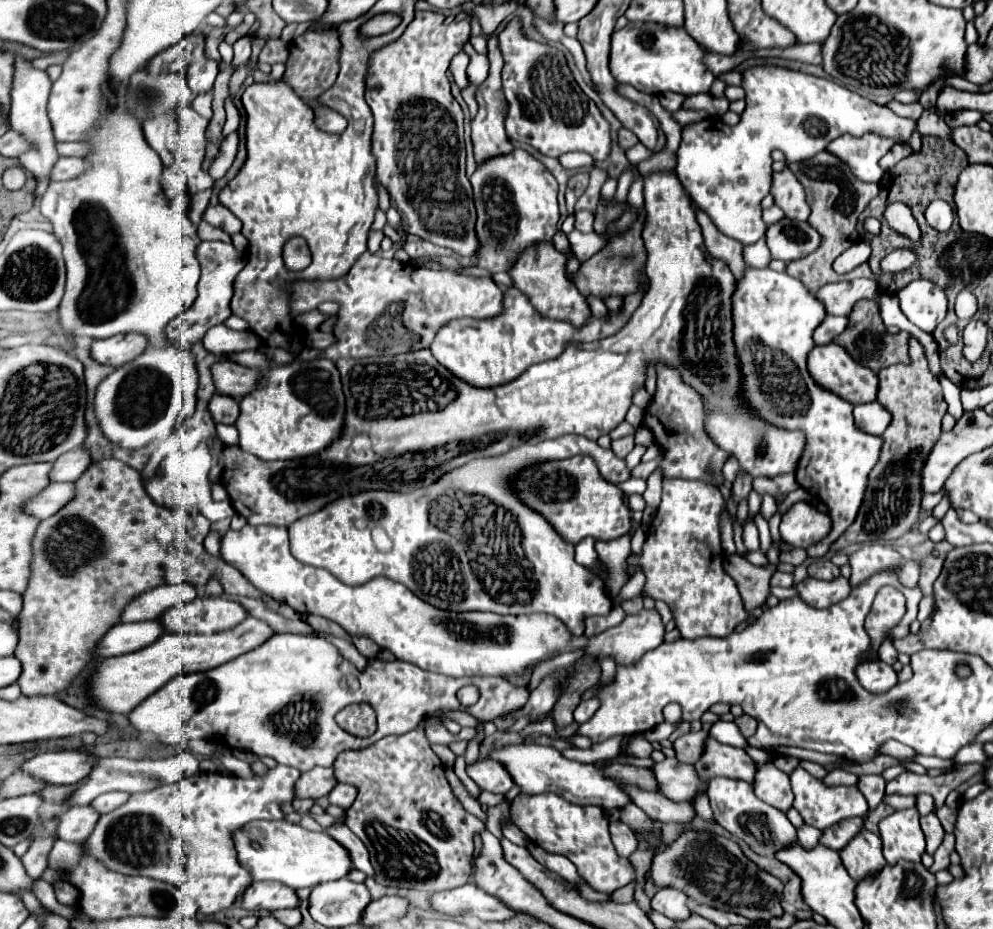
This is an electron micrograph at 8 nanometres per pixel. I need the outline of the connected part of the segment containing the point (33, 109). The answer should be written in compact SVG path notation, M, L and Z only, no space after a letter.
M15 56L15 72L13 72L13 86L11 86L11 126L19 130L25 138L33 142L33 148L19 156L21 164L25 170L29 170L35 180L49 180L51 166L59 160L57 148L55 148L55 138L51 132L51 122L47 114L47 98L51 92L51 80L45 70L37 70L31 66L29 60Z

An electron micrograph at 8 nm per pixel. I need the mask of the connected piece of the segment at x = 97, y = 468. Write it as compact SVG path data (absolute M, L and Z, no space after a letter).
M109 458L91 464L87 472L77 480L77 496L55 516L43 520L33 540L33 562L29 588L23 594L23 608L17 616L19 646L15 656L23 664L23 672L17 680L23 696L55 696L63 692L79 676L79 672L95 656L99 640L109 628L121 622L125 606L139 594L163 586L189 582L203 590L211 578L217 578L229 596L245 596L263 602L269 610L283 618L295 620L299 614L283 602L275 602L259 588L251 586L241 572L227 566L221 558L211 556L203 548L203 540L211 530L211 522L201 514L183 514L183 510L171 510L155 504L145 492L141 474L131 466Z

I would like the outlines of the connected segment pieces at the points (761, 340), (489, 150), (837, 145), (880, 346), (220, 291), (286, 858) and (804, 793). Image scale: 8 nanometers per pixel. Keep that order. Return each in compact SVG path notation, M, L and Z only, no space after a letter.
M698 208L696 216L709 256L725 262L733 276L741 278L733 294L733 324L737 354L745 378L743 398L759 412L759 418L765 418L777 428L805 432L807 446L795 474L797 482L831 510L831 534L807 550L811 558L823 558L829 554L831 542L835 542L851 526L851 522L855 522L855 514L859 512L867 490L869 472L879 460L883 438L859 430L851 414L853 404L815 384L807 370L807 354L815 346L813 332L823 322L823 316L827 316L825 306L815 298L815 294L811 294L801 280L791 278L787 272L779 274L771 268L745 270L741 256L743 244L721 234L713 226L711 218Z
M495 34L488 38L488 60L491 62L491 70L487 80L479 86L477 92L477 102L479 102L479 112L471 122L471 140L475 146L475 160L479 164L487 162L487 158L495 158L495 156L503 156L503 154L511 154L513 152L513 144L509 142L507 134L505 134L505 96L501 92L501 68L504 66L503 56L499 50L498 38Z
M863 134L863 136L839 136L833 140L827 150L841 158L845 164L853 168L853 172L863 180L863 182L879 182L883 176L881 166L877 164L887 150L899 144L899 138L883 138L879 134Z
M875 300L857 302L857 306L853 308L849 316L847 330L839 338L835 338L835 342L843 346L859 364L869 366L873 372L879 372L881 368L891 366L891 364L907 364L909 362L907 340L909 340L907 332L897 332L897 334L887 332L879 314L879 304Z
M203 242L197 248L197 252L199 252L197 258L201 262L201 280L197 284L199 296L191 308L187 308L181 316L173 318L167 324L167 336L175 344L181 344L181 346L193 346L193 344L201 342L209 328L223 324L231 316L229 304L233 298L233 282L235 282L239 270L243 270L243 266L245 266L245 256L241 252L237 252L231 244Z
M255 820L235 832L237 860L255 880L275 880L291 888L313 888L317 884L345 878L353 862L339 842L325 832L311 832L287 820Z
M798 766L789 777L793 794L795 794L793 808L799 810L805 824L809 826L825 830L827 826L833 826L845 818L865 816L869 810L867 800L857 786L825 786L821 780L817 780L801 766Z

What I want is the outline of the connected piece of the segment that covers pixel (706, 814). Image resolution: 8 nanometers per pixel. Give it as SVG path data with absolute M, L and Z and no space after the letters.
M706 792L699 794L695 799L695 812L705 818L705 820L713 820L713 812L709 806L709 798Z

